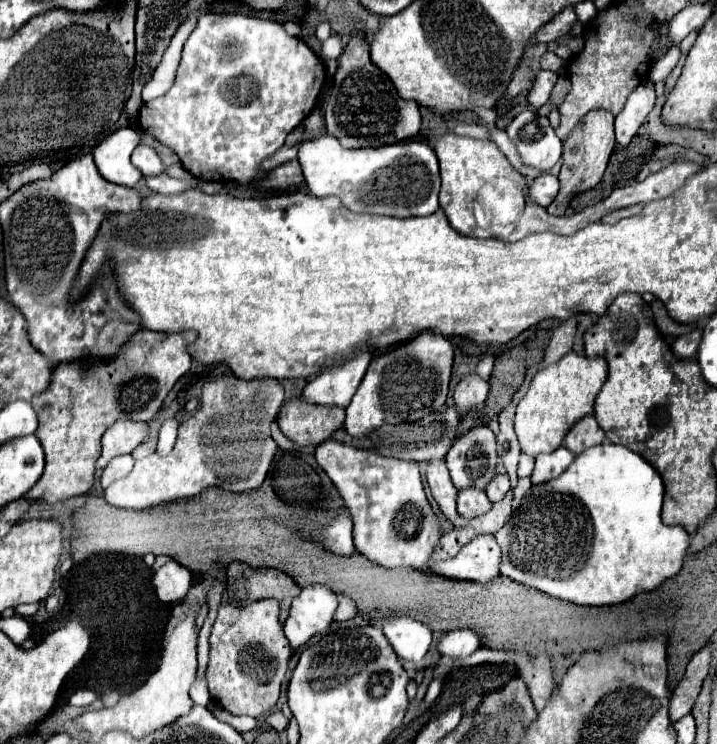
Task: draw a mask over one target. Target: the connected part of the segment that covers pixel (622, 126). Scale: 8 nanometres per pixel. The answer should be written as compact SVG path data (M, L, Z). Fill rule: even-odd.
M645 81L629 95L623 111L615 117L615 135L619 145L623 147L629 145L629 141L635 137L635 133L639 131L643 119L649 115L653 105L655 105L653 83Z

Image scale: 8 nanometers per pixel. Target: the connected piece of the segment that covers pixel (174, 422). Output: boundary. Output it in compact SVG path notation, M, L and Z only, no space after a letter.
M167 419L161 429L159 429L159 443L157 443L157 451L161 455L169 453L175 445L177 439L177 427L179 427L179 419Z

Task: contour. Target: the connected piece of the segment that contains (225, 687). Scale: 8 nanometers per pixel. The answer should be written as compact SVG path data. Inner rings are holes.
M275 599L253 601L247 607L223 603L209 637L207 683L211 699L233 715L261 717L269 713L281 693L281 683L289 669L293 649L279 621L279 603Z

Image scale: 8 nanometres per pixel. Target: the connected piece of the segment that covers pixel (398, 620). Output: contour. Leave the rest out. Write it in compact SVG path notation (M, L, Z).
M385 617L383 633L401 661L421 661L431 645L431 629L413 617Z

